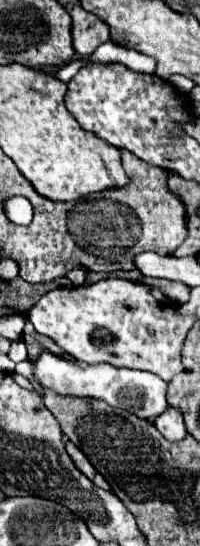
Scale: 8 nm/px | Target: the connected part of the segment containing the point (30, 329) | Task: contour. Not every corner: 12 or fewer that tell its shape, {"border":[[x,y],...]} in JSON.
{"border":[[26,320],[20,338],[28,348],[28,358],[40,356],[48,350],[56,356],[66,356],[60,346],[50,338],[38,334],[34,326]]}

